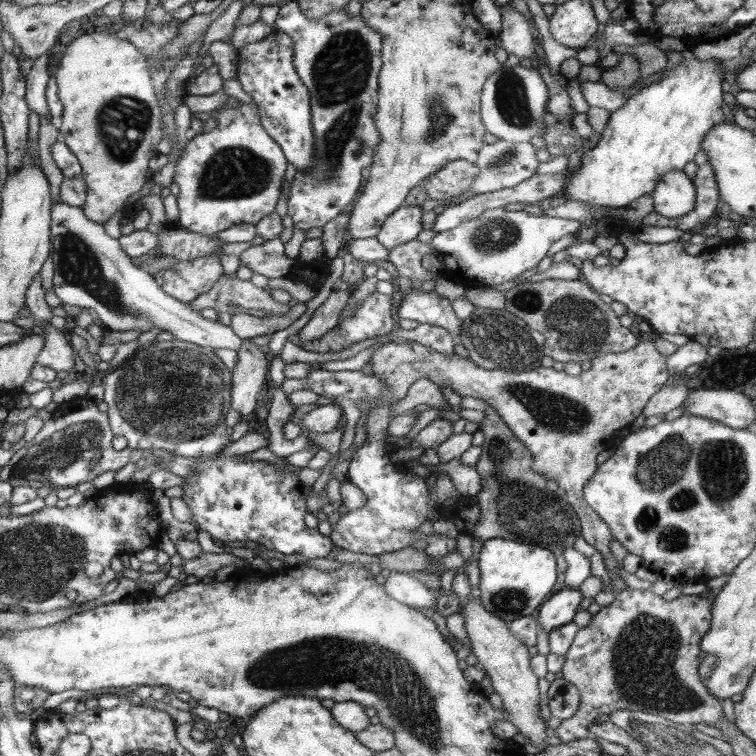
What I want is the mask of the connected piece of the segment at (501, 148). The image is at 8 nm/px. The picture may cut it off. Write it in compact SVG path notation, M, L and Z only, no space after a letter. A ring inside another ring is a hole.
M499 140L493 144L483 145L479 150L479 158L475 162L479 167L480 174L476 176L475 184L470 190L469 196L485 194L502 190L505 188L512 188L524 180L529 179L532 175L536 175L536 168L538 168L538 158L536 157L536 147L530 141L502 141Z

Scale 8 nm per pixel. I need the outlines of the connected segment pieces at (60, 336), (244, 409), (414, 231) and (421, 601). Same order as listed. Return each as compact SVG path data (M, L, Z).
M49 324L45 328L46 343L38 356L38 362L60 372L70 371L74 366L74 348L64 332Z
M251 339L243 340L243 345L237 350L237 362L232 369L234 380L232 381L232 409L240 413L241 417L248 416L258 406L258 392L266 384L266 356L264 352L253 343Z
M405 204L387 218L376 239L388 250L416 239L418 234L424 230L421 221L423 214L422 206Z
M398 571L385 574L386 581L383 585L392 598L416 609L430 608L430 610L434 610L436 608L434 591L424 585L416 575Z

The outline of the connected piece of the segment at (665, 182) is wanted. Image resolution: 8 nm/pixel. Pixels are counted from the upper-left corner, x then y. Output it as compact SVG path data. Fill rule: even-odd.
M672 169L667 176L660 178L659 184L656 185L655 192L651 196L654 199L654 211L665 217L684 216L687 212L692 211L695 206L696 190L692 179L690 179L683 170Z

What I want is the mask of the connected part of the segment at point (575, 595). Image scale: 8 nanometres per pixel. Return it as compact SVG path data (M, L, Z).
M564 587L552 594L545 604L540 606L540 616L537 618L540 628L549 633L572 623L582 599L578 588L574 590Z

